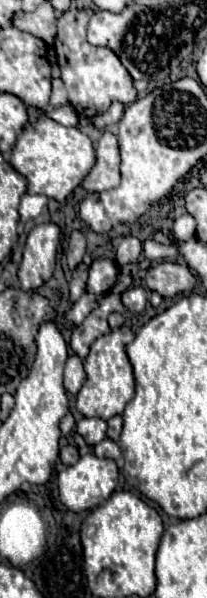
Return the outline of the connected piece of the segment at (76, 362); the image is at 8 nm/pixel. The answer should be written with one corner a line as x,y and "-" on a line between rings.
75,353
69,355
65,363
65,389
73,395
77,395
79,387
85,383
85,369
83,369
83,359

